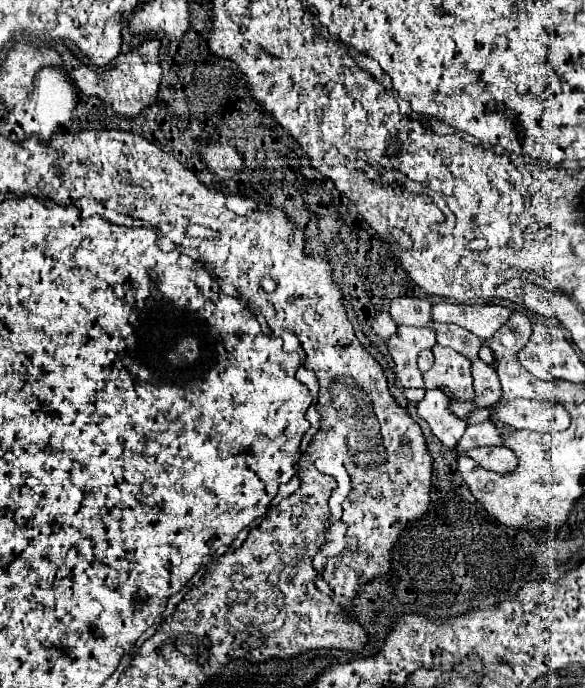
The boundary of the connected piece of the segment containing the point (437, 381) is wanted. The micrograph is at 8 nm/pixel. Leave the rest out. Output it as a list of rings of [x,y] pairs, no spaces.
[[[436,346],[436,366],[423,374],[423,381],[428,390],[449,388],[456,394],[454,400],[466,402],[468,398],[472,398],[473,378],[470,360],[452,348]]]

